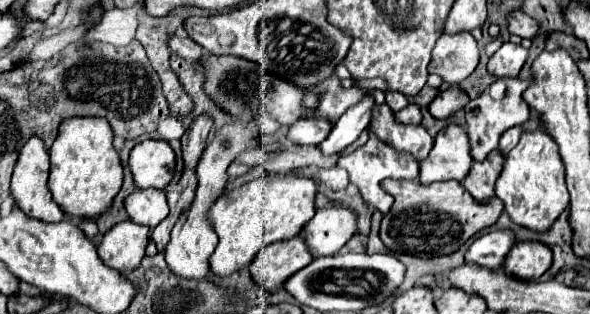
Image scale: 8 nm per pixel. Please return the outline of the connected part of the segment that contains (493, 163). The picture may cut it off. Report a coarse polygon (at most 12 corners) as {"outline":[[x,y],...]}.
{"outline":[[494,150],[474,162],[462,186],[476,202],[494,196],[494,182],[504,168],[504,156]]}

